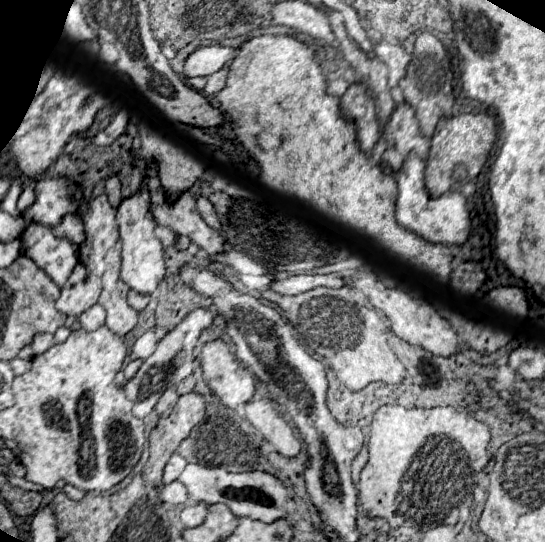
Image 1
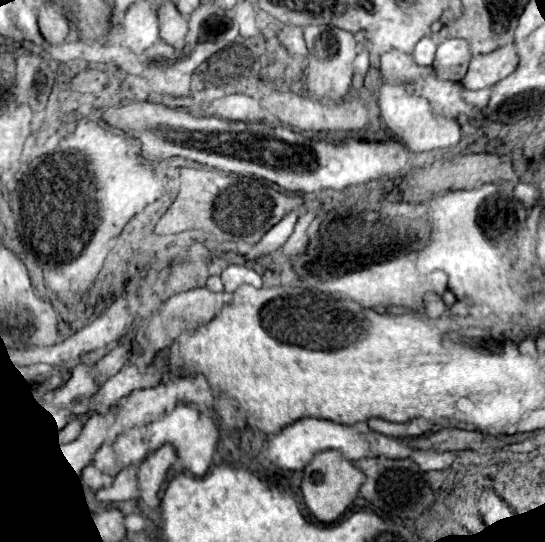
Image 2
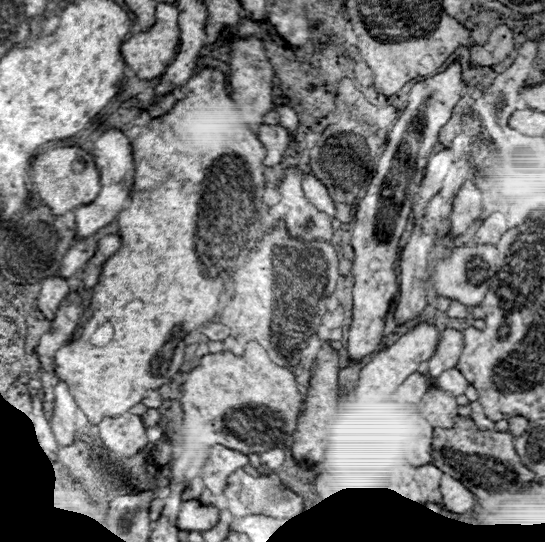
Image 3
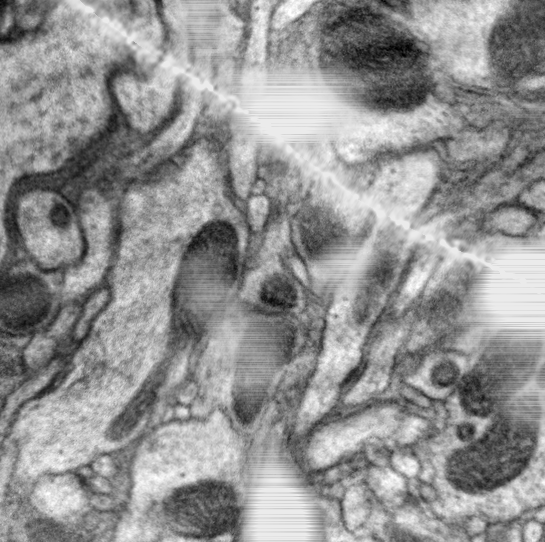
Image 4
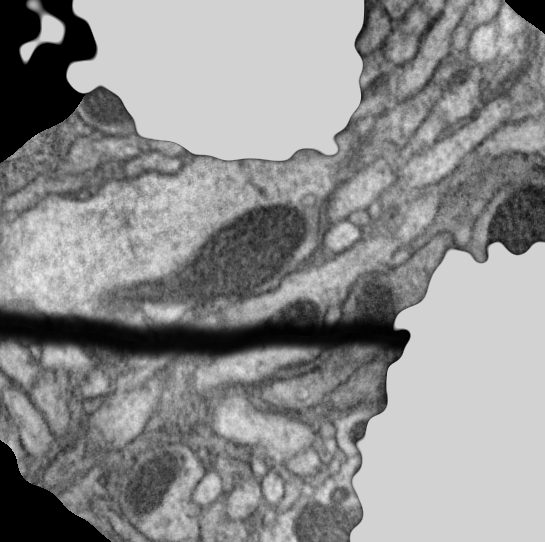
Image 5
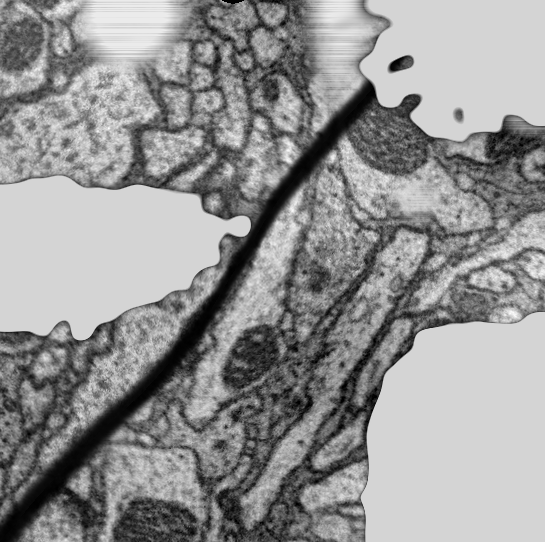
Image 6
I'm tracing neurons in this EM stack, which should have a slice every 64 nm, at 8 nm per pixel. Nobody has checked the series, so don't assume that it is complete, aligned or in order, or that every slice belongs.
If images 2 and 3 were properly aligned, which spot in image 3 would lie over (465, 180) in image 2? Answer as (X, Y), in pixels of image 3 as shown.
(311, 405)

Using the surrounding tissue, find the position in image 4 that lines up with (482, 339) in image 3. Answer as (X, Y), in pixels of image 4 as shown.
(442, 430)

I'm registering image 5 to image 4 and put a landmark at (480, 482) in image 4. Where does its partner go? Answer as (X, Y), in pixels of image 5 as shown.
(315, 541)

